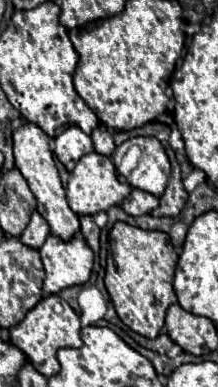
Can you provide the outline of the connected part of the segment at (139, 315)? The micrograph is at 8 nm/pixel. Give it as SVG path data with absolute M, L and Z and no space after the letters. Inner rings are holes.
M115 222L109 232L109 254L105 268L105 288L113 306L133 332L157 338L165 326L165 312L177 302L173 290L173 274L177 266L177 252L169 236L161 230L141 230L137 226Z

